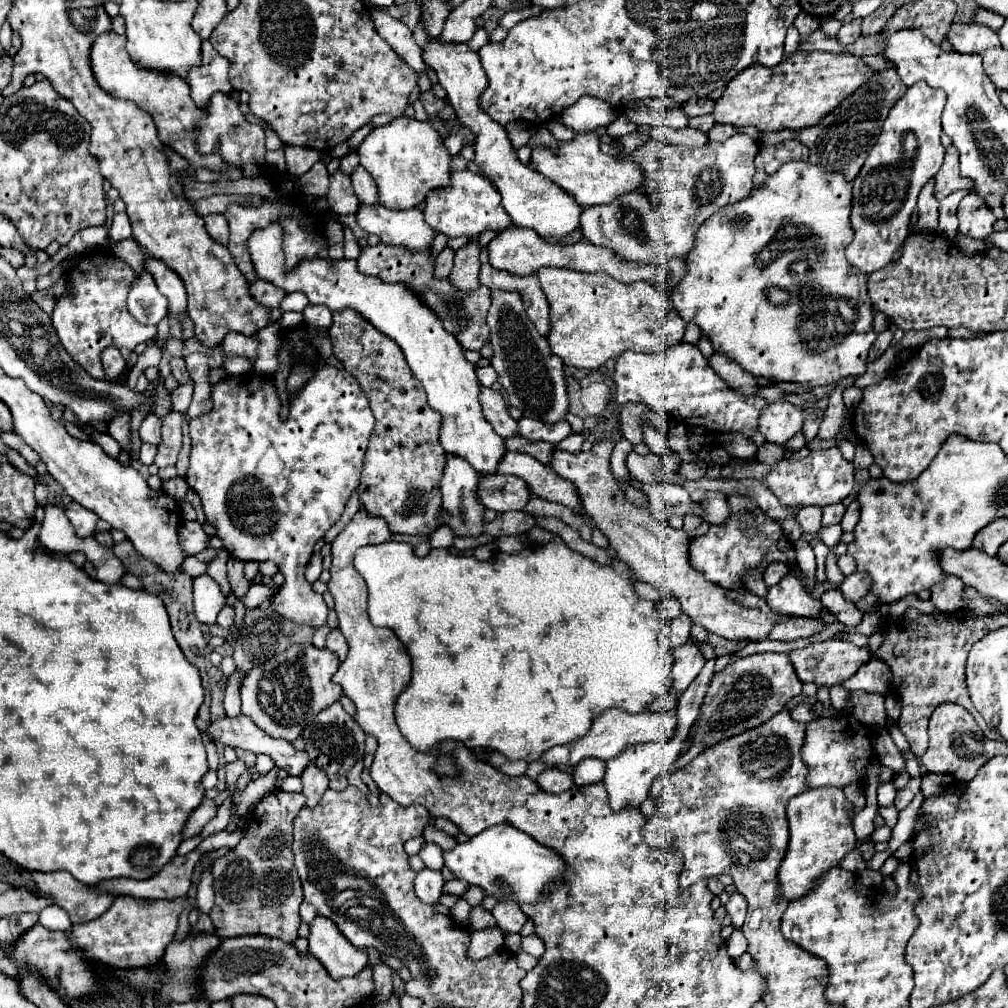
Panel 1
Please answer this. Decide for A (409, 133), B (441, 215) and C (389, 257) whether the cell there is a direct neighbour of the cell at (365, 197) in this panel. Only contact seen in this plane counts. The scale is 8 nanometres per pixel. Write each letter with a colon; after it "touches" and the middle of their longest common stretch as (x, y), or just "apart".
A: touches (374, 182)
B: apart
C: apart

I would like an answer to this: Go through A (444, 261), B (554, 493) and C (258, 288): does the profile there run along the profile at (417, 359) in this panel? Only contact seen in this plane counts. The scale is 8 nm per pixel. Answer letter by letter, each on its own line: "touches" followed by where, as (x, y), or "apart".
A: apart
B: touches (499, 461)
C: touches (273, 284)

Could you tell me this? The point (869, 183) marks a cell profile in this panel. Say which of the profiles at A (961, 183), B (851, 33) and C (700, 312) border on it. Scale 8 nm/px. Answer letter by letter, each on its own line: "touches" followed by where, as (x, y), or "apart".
A: touches (942, 163)
B: apart
C: touches (852, 236)

